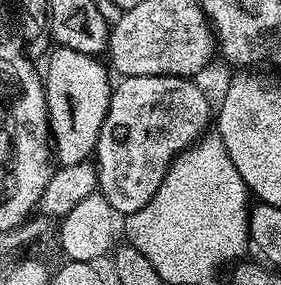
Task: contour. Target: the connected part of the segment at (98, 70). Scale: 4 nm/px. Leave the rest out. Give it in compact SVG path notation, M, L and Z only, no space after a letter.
M59 45L53 46L46 56L46 62L43 64L43 66L45 65L44 71L42 67L46 123L50 128L50 142L54 159L60 167L86 163L93 158L98 133L102 129L102 121L106 119L106 109L110 103L114 86L113 80L108 80L108 75L110 76L109 68L103 62L100 64L100 61L97 56L78 53L78 49Z

